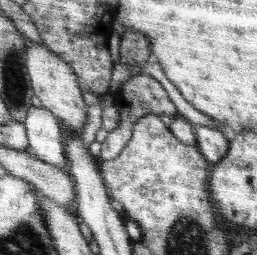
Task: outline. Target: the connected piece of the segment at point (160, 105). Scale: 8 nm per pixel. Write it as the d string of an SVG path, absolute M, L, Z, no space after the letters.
M137 73L129 80L122 84L122 89L114 96L114 105L119 109L120 121L118 127L112 130L107 135L107 138L102 142L102 149L100 158L103 161L112 159L118 152L123 150L123 147L128 144L129 139L132 137L132 130L135 123L146 114L168 114L178 116L175 105L169 99L167 91L163 89L161 83L156 78L148 74Z

